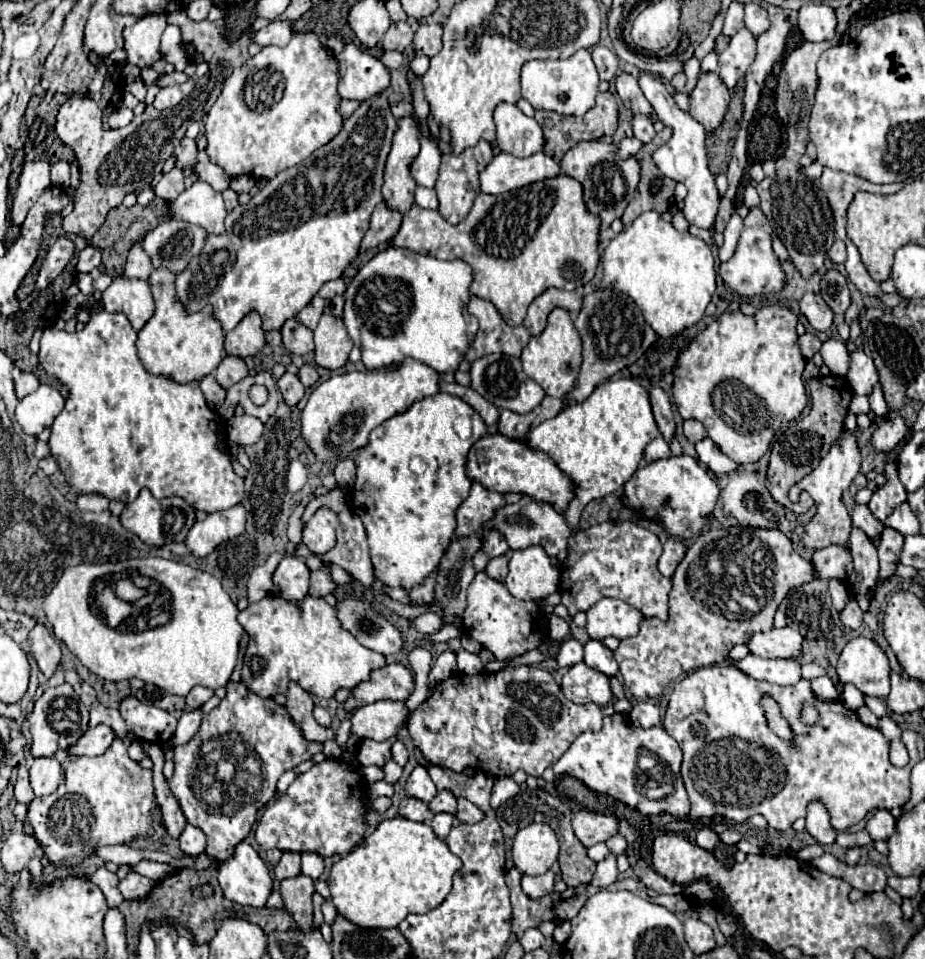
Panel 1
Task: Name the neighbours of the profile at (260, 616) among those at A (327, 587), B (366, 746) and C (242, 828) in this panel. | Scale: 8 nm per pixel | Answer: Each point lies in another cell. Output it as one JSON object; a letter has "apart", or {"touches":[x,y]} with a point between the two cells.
{"A":{"touches":[314,596]},"B":"apart","C":{"touches":[254,692]}}

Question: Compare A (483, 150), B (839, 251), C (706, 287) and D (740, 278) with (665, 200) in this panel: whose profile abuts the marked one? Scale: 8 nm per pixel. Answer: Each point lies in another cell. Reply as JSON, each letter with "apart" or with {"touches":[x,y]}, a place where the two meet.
{"A":"apart","B":"apart","C":{"touches":[640,214]},"D":"apart"}

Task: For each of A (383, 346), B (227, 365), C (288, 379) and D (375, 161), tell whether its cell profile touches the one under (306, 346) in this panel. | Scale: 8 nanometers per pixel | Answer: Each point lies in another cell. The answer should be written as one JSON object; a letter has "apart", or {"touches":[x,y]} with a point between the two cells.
{"A":"apart","B":"apart","C":"apart","D":{"touches":[286,320]}}

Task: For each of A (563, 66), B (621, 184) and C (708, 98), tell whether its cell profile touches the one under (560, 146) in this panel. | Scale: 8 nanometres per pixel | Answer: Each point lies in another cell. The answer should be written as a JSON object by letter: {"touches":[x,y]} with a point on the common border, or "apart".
{"A":{"touches":[570,115]},"B":{"touches":[581,140]},"C":"apart"}

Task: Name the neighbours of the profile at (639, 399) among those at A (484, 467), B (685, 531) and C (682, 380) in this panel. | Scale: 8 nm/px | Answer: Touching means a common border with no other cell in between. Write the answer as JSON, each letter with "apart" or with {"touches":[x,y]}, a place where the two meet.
{"A":{"touches":[557,467]},"B":{"touches":[632,475]},"C":"apart"}

